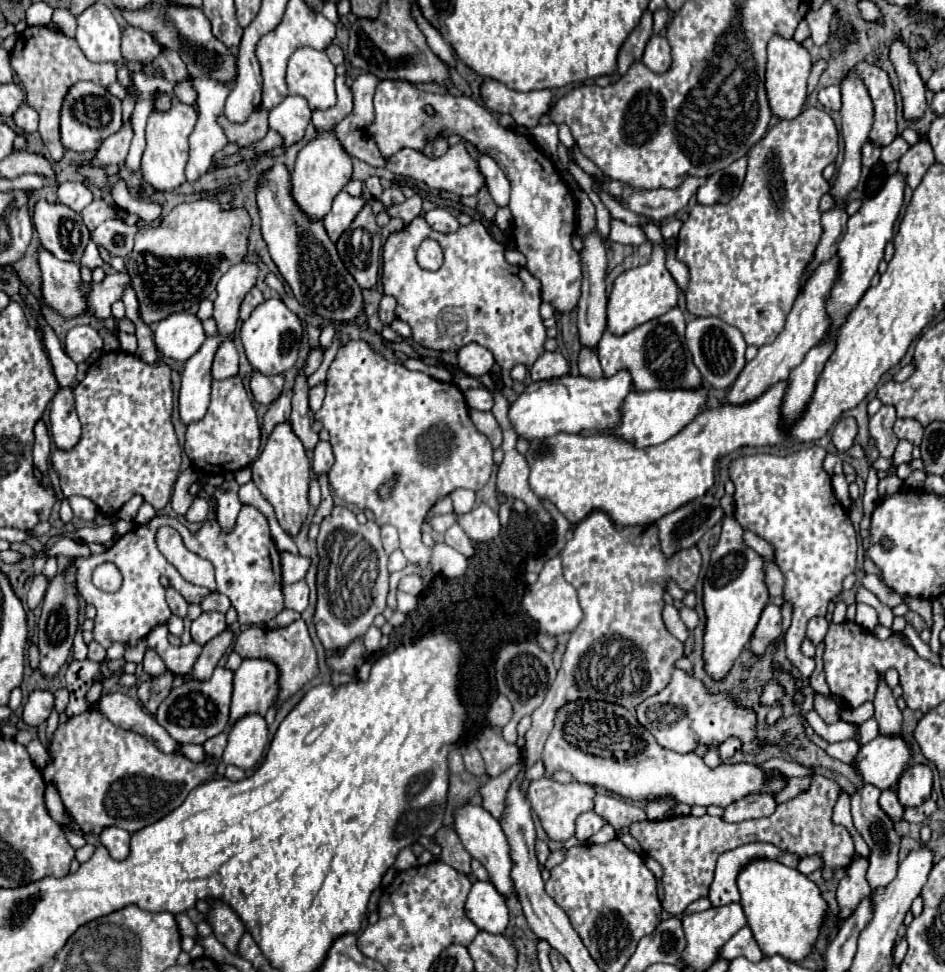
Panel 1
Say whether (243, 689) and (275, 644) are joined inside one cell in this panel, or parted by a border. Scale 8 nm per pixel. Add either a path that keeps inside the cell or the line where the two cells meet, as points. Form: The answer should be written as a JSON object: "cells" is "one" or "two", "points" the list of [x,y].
{"cells":"two","points":[[244,659],[266,658],[276,663],[278,669],[280,670],[280,694],[278,695],[278,699],[276,699],[275,704]]}

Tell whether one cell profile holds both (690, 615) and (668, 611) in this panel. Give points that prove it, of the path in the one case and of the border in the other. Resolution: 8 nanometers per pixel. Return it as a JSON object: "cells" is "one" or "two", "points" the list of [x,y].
{"cells":"two","points":[[680,610],[680,617],[682,618],[682,621],[684,621],[685,626],[688,627],[688,629],[692,632]]}

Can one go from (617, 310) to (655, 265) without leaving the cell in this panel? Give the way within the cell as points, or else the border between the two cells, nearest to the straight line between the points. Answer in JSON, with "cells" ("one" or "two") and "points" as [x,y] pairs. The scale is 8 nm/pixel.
{"cells":"one","points":[[655,293]]}

